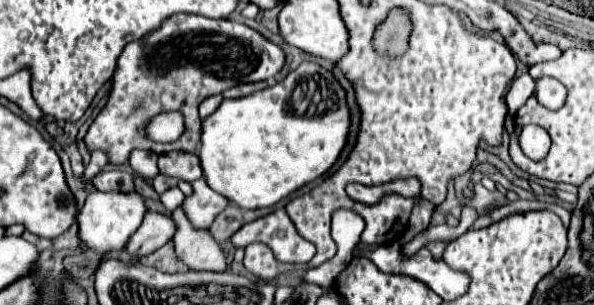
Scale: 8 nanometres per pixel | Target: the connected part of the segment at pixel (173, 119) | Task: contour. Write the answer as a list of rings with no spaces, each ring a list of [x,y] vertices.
[[[178,110],[156,114],[156,118],[148,120],[144,132],[154,142],[176,142],[184,134],[184,116]]]

